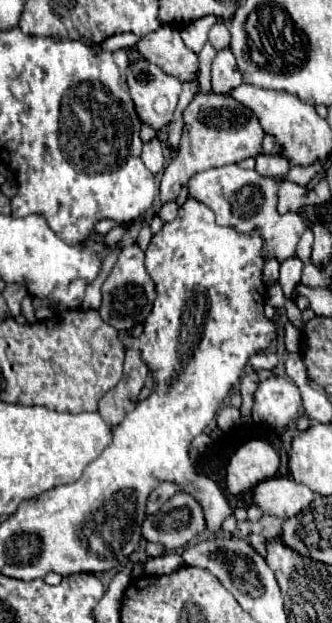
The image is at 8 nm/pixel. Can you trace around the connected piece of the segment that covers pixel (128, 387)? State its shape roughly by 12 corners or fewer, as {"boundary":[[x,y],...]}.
{"boundary":[[128,349],[120,383],[98,405],[110,427],[136,407],[150,367]]}

